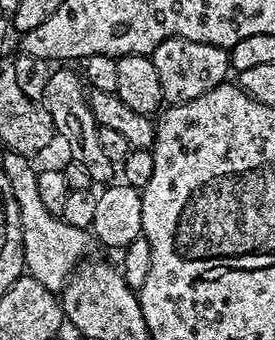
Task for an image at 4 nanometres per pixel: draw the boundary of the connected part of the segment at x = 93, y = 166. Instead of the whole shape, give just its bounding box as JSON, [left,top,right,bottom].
[47,67,117,187]

